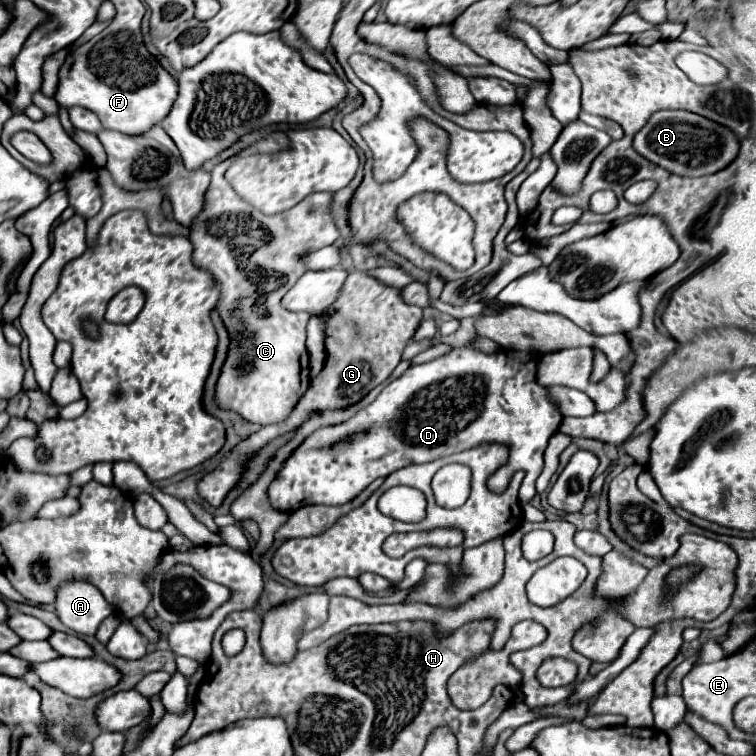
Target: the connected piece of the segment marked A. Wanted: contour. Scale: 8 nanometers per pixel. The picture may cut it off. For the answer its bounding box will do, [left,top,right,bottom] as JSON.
[55,581,115,635]

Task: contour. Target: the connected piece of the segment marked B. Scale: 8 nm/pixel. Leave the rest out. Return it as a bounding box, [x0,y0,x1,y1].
[633,109,739,177]

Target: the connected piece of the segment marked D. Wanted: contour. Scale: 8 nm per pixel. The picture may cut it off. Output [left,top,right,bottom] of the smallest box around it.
[267,347,561,513]

